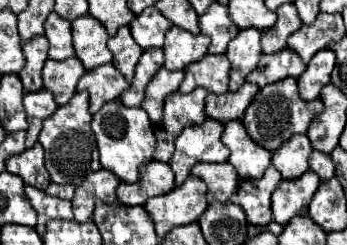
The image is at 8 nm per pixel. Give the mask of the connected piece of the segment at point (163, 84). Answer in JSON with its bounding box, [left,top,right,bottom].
[143,68,183,124]

